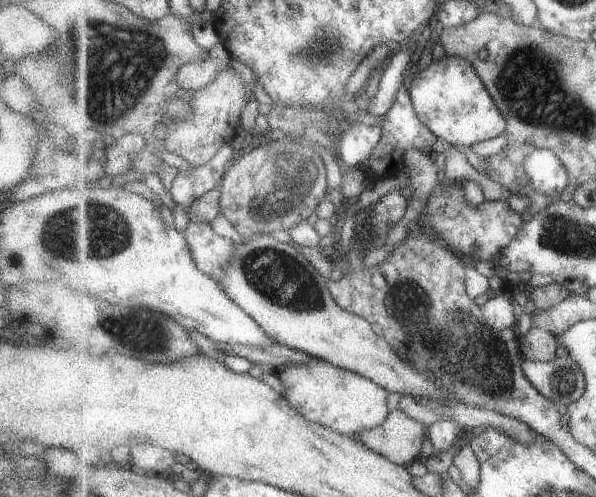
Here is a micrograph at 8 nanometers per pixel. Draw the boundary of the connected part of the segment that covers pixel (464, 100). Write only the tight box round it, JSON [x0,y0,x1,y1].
[410,55,508,146]

